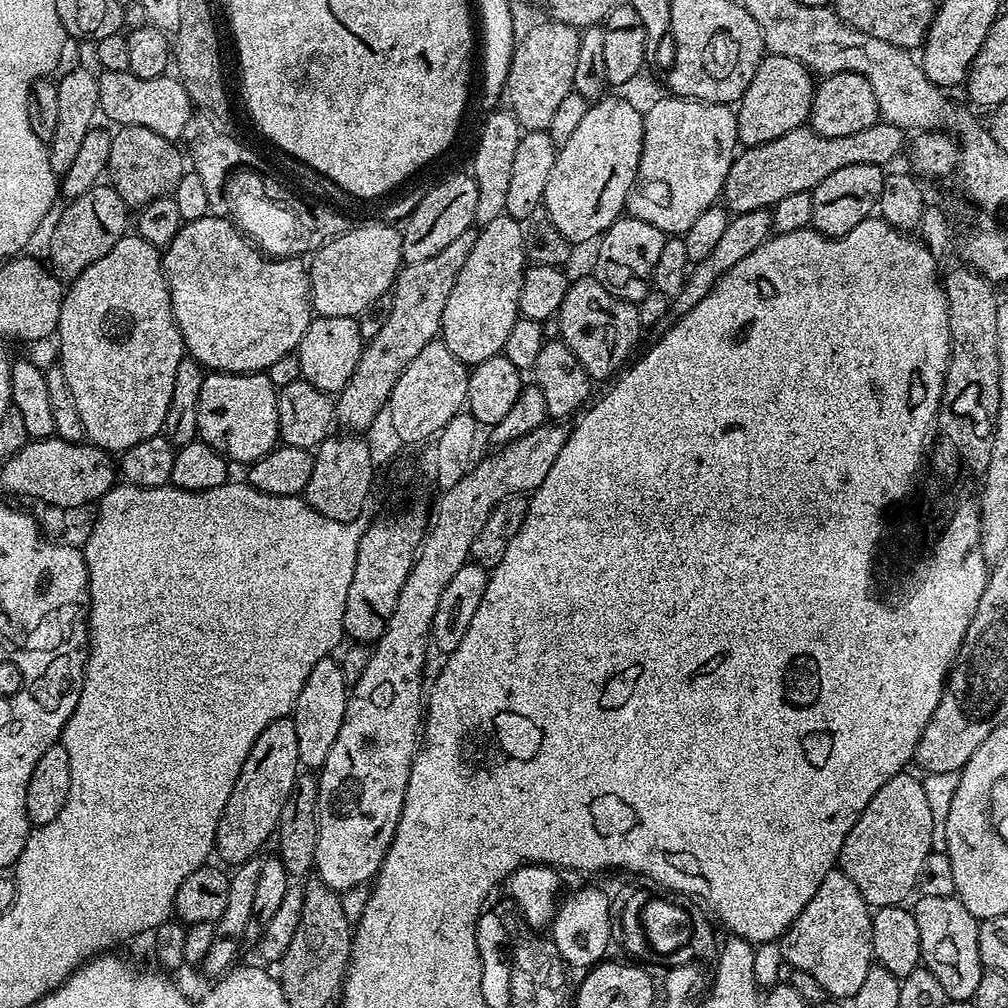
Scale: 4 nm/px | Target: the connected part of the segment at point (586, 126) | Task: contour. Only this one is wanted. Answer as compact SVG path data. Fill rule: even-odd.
M611 94L589 103L582 122L565 144L559 145L550 178L546 178L543 211L548 213L550 222L561 231L572 246L595 241L605 230L619 220L628 203L628 195L636 181L638 162L642 158L644 137L644 112L636 109L628 100L619 100Z

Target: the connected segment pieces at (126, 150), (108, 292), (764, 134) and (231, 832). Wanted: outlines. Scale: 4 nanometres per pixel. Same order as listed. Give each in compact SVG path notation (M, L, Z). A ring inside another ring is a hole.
M120 126L112 132L106 176L129 209L139 210L145 204L171 197L186 171L185 153L183 156L176 147L173 141L146 126Z
M125 234L114 246L114 250L110 250L110 254L105 254L103 258L98 258L98 262L86 266L86 270L82 270L82 274L78 274L78 278L67 285L62 302L59 336L60 360L58 360L58 366L66 378L66 386L70 386L70 394L74 394L74 406L82 418L85 437L91 443L97 444L105 452L119 454L130 446L138 446L138 442L146 442L146 438L154 438L163 433L167 411L177 395L175 394L176 379L181 375L178 370L178 362L182 362L182 358L186 355L186 349L184 339L172 313L172 299L168 293L168 282L164 274L161 249L155 248L153 244L143 240L141 236Z
M765 55L734 108L737 141L744 148L753 148L774 142L774 138L782 138L782 134L790 134L790 130L805 127L812 114L813 91L814 76L806 65L794 58Z
M287 716L278 718L258 734L258 742L250 750L246 762L242 766L242 774L234 782L234 790L226 802L226 810L222 810L222 818L216 827L215 855L225 860L223 863L228 866L235 866L253 859L256 851L267 842L273 839L276 828L279 826L279 815L282 806L289 797L291 788L295 784L296 777L301 771L300 759L298 758L298 737L294 731L294 722Z

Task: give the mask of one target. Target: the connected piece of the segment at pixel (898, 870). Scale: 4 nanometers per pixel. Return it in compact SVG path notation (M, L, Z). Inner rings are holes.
M907 771L898 773L894 778L890 778L890 782L886 782L886 786L882 786L882 790L878 790L878 794L874 794L874 798L870 798L866 810L862 810L862 814L858 818L858 822L854 822L850 834L846 834L846 842L842 842L838 861L839 871L844 872L846 878L850 878L850 882L854 882L854 886L858 886L862 898L873 909L895 904L903 905L904 899L911 892L917 891L916 883L918 873L922 870L922 861L925 860L926 854L930 854L934 850L931 844L931 836L934 834L934 819L930 814L929 803L926 802L921 777L908 775Z

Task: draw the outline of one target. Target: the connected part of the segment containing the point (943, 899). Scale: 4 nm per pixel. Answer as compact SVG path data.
M920 896L917 901L911 911L914 914L914 922L918 922L923 967L929 968L934 978L938 978L949 1001L971 1001L974 990L978 990L978 982L986 970L978 954L980 920L970 914L956 896Z

